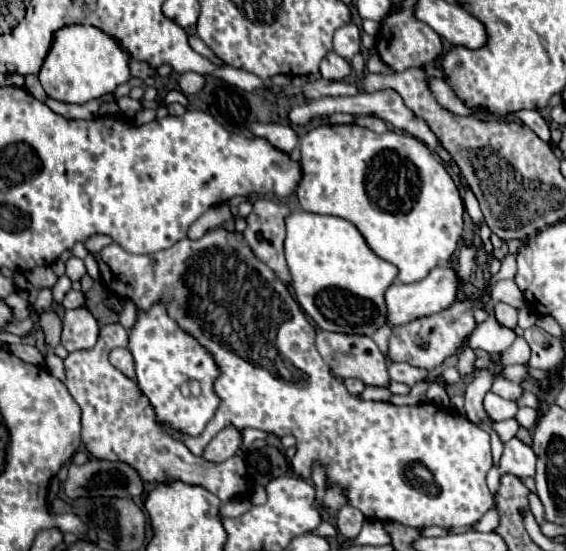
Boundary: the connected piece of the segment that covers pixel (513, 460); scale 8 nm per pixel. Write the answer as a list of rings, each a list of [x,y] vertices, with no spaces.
[[[510,439],[504,445],[504,455],[498,467],[492,467],[488,473],[488,487],[494,493],[500,485],[500,475],[513,474],[520,479],[536,475],[536,455],[534,451],[524,445],[520,439]]]

